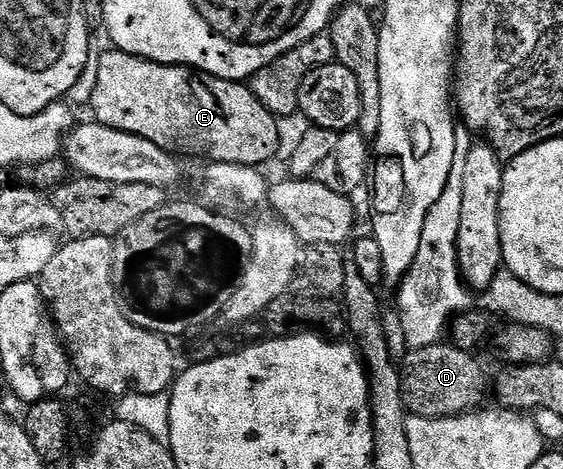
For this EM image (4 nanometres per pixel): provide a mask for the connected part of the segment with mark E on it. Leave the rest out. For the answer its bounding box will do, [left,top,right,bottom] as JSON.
[90,50,277,166]

